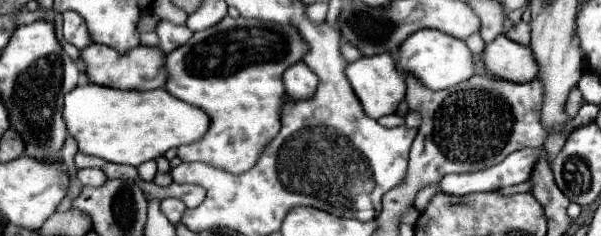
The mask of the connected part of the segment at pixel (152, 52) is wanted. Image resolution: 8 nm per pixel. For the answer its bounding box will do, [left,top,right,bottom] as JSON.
[81,43,167,89]

